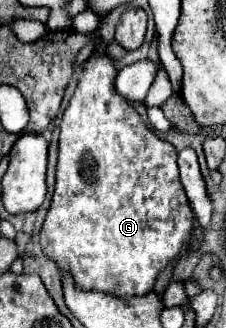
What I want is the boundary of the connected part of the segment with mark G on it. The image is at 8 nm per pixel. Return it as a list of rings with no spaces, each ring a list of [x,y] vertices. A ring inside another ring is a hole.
[[[95,52],[81,70],[79,76],[79,84],[77,90],[63,114],[63,122],[61,122],[61,136],[59,136],[59,164],[57,164],[57,184],[55,184],[55,194],[53,194],[53,202],[49,208],[49,214],[45,218],[43,230],[41,230],[41,246],[45,250],[45,254],[61,268],[61,270],[71,270],[71,274],[75,274],[75,282],[79,282],[79,286],[87,288],[87,290],[103,290],[103,292],[111,292],[119,298],[123,296],[131,296],[131,294],[147,294],[157,280],[157,274],[175,258],[183,258],[187,254],[189,248],[189,238],[193,232],[193,214],[185,196],[185,190],[179,182],[179,168],[177,168],[177,152],[175,148],[161,140],[159,136],[155,136],[145,122],[141,120],[141,116],[137,114],[137,110],[115,92],[113,86],[115,84],[115,76],[117,76],[117,68],[111,62],[107,52]]]

